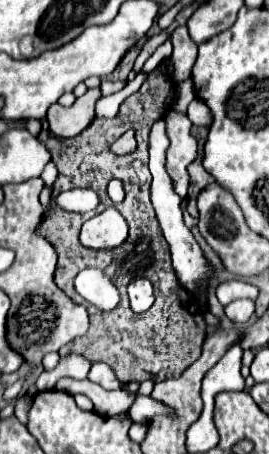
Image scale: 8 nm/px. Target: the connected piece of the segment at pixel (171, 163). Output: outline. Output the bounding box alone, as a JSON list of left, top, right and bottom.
[166,112,198,198]

